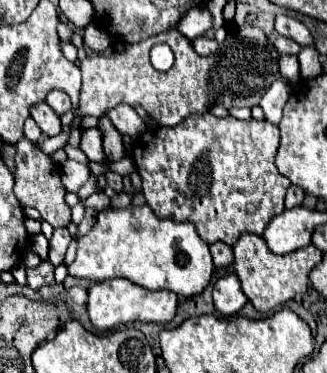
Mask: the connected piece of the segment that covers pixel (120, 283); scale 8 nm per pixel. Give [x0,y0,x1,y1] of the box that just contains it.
[87,279,177,331]

